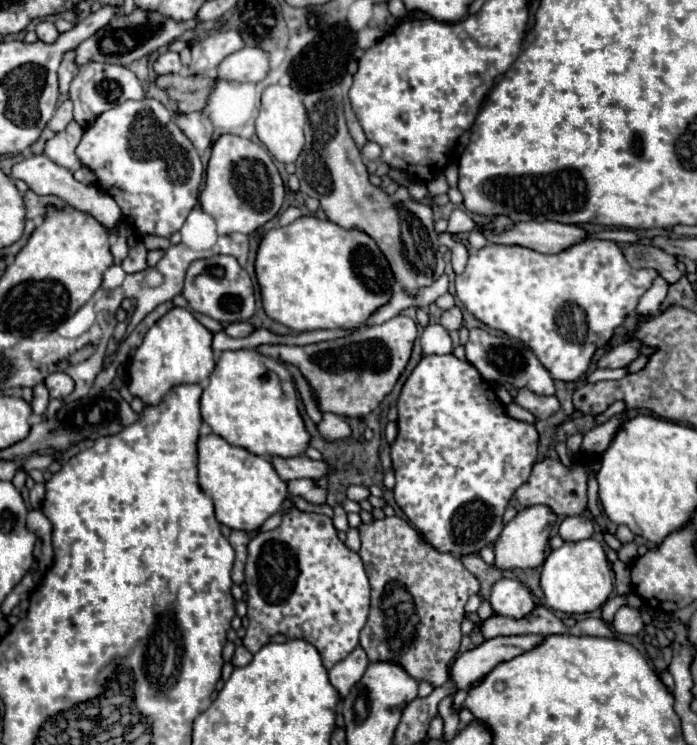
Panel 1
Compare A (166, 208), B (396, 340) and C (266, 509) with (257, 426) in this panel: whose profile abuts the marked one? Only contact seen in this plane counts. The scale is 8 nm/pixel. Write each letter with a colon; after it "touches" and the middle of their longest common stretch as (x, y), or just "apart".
A: apart
B: touches (269, 357)
C: touches (239, 446)

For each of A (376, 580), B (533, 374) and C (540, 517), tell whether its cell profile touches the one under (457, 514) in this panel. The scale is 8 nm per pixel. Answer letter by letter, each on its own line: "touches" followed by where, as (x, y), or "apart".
A: touches (425, 541)
B: touches (477, 370)
C: touches (499, 535)

